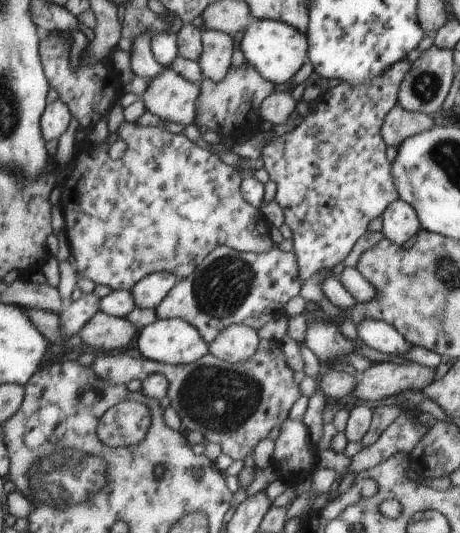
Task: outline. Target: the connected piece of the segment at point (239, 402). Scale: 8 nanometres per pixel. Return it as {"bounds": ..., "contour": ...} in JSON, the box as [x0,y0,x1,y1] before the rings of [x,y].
{"bounds":[91,339,301,460],"contour":[[[260,339],[257,352],[247,362],[226,362],[210,352],[195,363],[186,365],[169,365],[148,358],[133,358],[129,354],[117,352],[117,354],[101,354],[93,360],[91,370],[95,376],[103,382],[126,385],[131,380],[145,380],[151,374],[161,374],[169,382],[168,397],[170,406],[177,412],[186,431],[199,432],[209,442],[215,442],[221,446],[223,454],[231,456],[235,460],[245,460],[255,450],[261,440],[264,440],[275,426],[281,425],[287,419],[293,404],[301,397],[299,384],[295,383],[294,373],[285,360],[282,349],[282,341]]]}

